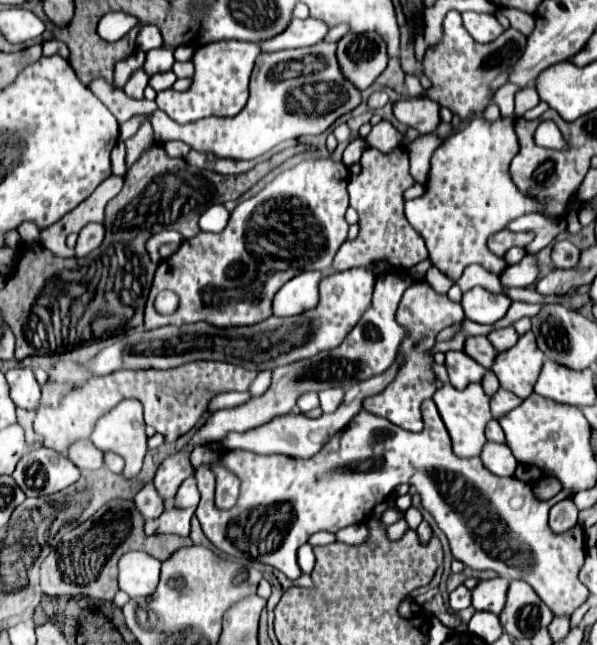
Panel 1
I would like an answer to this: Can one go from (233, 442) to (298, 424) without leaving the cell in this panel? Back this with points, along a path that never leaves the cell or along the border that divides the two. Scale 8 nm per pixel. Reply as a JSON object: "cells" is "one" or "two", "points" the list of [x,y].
{"cells":"one","points":[[273,436]]}

